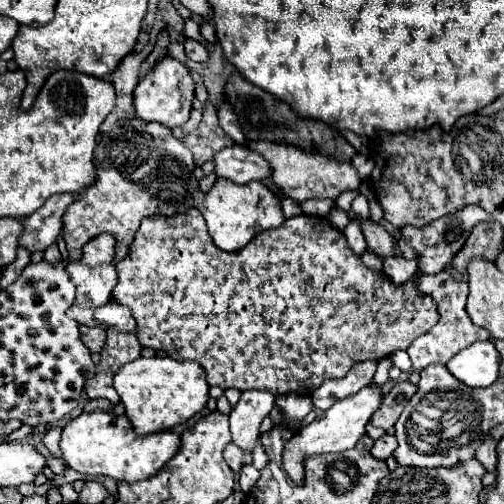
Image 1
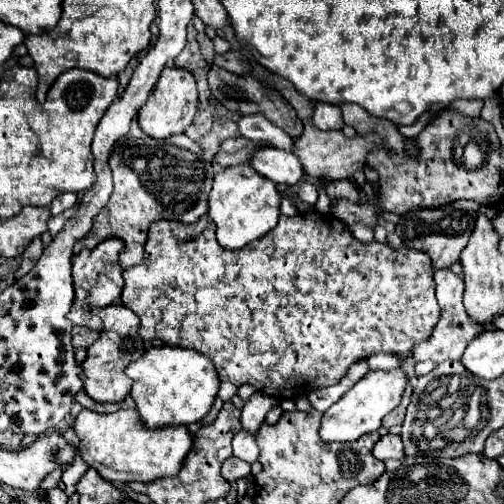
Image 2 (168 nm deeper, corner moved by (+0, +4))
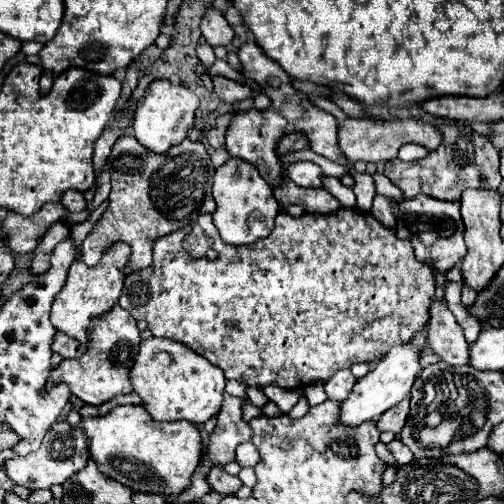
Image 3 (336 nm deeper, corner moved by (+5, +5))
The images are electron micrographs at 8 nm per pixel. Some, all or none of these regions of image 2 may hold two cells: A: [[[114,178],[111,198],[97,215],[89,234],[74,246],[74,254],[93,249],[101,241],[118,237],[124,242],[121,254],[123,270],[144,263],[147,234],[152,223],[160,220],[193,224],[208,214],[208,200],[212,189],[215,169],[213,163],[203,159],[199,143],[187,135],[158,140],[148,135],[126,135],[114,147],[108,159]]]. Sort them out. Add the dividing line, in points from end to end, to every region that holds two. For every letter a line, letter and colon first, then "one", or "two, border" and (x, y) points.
A: one

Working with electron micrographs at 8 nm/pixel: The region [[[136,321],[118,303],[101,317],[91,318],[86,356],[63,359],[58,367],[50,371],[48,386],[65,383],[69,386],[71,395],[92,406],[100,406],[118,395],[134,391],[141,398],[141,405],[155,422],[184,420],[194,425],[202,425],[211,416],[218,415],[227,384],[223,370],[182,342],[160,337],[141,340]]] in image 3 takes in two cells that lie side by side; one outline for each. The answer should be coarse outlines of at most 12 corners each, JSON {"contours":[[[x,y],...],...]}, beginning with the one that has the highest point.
{"contours":[[[118,303],[91,318],[84,358],[48,386],[100,406],[133,391],[140,330]],[[140,341],[129,376],[155,422],[218,415],[223,370],[182,342]]]}

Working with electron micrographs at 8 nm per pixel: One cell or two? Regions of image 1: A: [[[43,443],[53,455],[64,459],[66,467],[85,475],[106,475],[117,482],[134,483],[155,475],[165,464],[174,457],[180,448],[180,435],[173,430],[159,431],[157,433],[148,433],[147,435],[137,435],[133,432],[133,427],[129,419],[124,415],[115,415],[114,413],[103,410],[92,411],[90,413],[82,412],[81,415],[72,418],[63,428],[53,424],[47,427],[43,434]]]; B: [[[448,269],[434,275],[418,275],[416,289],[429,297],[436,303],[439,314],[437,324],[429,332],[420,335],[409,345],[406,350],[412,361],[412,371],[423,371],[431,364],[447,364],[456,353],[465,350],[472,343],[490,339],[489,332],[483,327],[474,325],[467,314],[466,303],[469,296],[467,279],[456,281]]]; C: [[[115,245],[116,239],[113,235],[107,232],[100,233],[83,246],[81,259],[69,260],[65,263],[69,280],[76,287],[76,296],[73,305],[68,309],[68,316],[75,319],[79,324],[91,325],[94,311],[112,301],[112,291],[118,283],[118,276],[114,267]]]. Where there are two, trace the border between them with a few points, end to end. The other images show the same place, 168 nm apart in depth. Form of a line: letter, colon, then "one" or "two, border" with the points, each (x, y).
A: two, border (63, 428), (58, 441), (62, 458)
B: one
C: one

